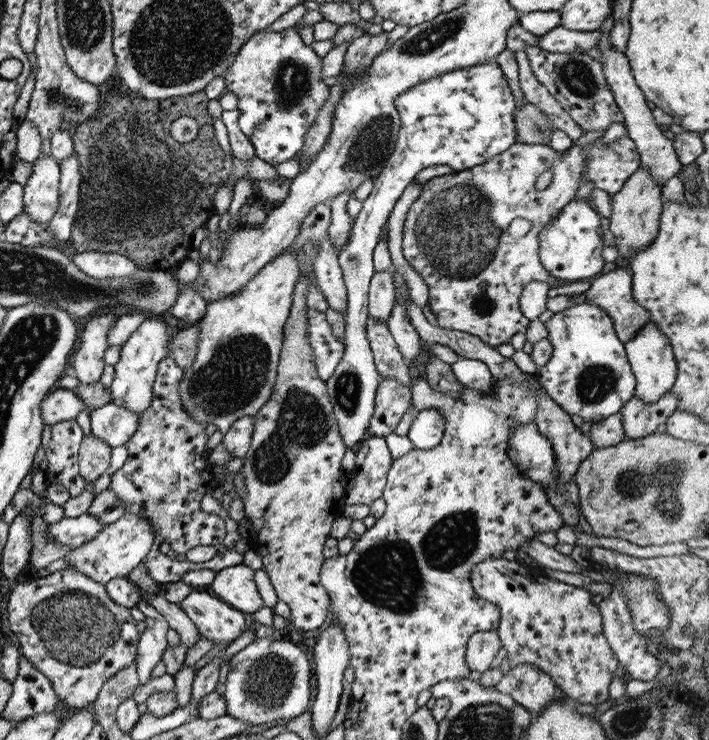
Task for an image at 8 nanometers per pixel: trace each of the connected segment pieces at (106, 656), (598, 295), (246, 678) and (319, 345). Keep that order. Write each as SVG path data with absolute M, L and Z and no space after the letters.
M76 569L58 570L50 573L45 577L40 577L37 580L26 580L19 583L10 594L8 600L8 620L10 624L10 635L15 638L19 645L21 654L25 656L35 667L39 670L48 680L51 682L52 688L58 695L61 702L70 709L77 709L81 707L87 707L98 696L104 683L118 673L119 670L126 668L130 663L134 662L137 657L139 637L141 636L136 629L137 621L130 615L130 609L126 606L118 605L112 601L106 593L106 587L95 580L92 580L89 576L78 572Z
M619 265L607 273L602 273L592 279L591 287L586 294L586 301L593 305L601 306L612 317L617 337L623 342L628 342L635 334L650 322L649 312L633 297L633 273L628 265Z
M280 635L254 640L233 655L223 692L226 714L250 723L270 724L279 718L295 719L310 708L312 666L296 644Z
M307 308L305 313L308 321L308 338L312 348L312 362L318 370L320 380L326 382L334 375L342 361L344 344L332 333L324 312Z

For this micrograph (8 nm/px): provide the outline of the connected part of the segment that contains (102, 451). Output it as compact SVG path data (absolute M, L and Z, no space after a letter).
M92 434L83 437L79 448L79 471L87 484L111 470L112 449L104 439Z

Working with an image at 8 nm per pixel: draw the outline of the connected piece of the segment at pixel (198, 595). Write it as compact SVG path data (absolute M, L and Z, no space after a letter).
M193 589L178 606L190 617L199 634L213 640L216 645L238 638L246 628L245 613L221 601L216 595L209 594L206 589Z

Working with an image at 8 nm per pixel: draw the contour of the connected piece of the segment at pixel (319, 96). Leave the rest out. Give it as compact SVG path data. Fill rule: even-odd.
M294 29L282 32L260 31L253 34L239 50L236 58L222 75L227 92L236 94L239 111L238 124L242 132L251 140L256 155L268 164L280 164L293 158L304 147L305 136L309 127L316 122L317 114L329 97L330 81L320 79L322 74L322 58L307 46Z

